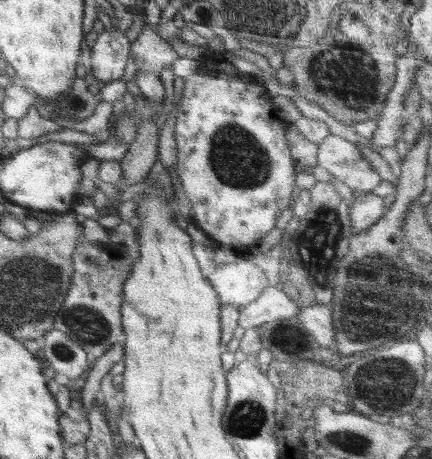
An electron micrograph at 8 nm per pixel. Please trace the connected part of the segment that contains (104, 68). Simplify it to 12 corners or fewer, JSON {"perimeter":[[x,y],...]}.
{"perimeter":[[115,27],[99,34],[93,76],[104,84],[123,78],[129,39]]}

